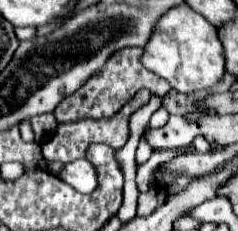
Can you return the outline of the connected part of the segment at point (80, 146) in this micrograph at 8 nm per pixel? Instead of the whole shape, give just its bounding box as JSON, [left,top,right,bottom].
[41,89,151,163]

